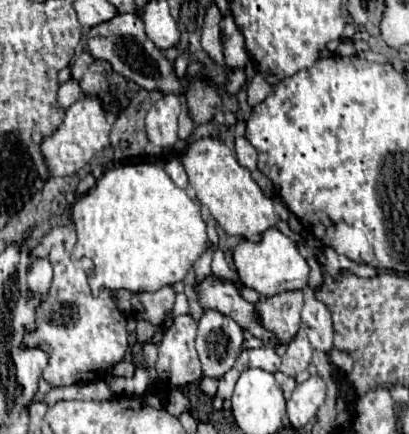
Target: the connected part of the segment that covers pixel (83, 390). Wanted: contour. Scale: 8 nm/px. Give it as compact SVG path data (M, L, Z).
M89 382L67 388L53 388L49 394L45 394L45 402L53 406L57 400L109 400L111 396L111 388L105 382Z

